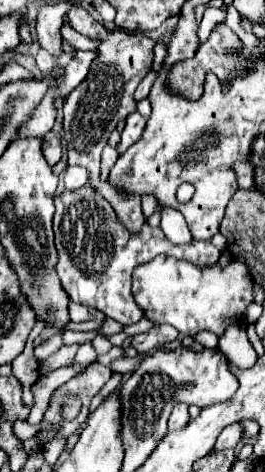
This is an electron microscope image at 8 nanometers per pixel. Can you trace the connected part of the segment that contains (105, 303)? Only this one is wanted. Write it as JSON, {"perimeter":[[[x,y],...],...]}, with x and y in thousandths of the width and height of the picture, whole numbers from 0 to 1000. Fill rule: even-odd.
{"perimeter":[[[336,390],[215,415],[208,441],[200,487],[223,534],[215,576],[253,623],[275,640],[366,653],[404,674],[464,691],[517,686],[540,674],[540,657],[509,644],[494,619],[494,585],[517,568],[517,555],[562,555],[585,542],[623,538],[675,551],[713,551],[743,564],[796,564],[834,542],[834,534],[789,508],[728,508],[713,521],[653,521],[608,483],[570,483],[562,475],[547,475],[525,496],[487,496],[442,466],[411,428]]]}

